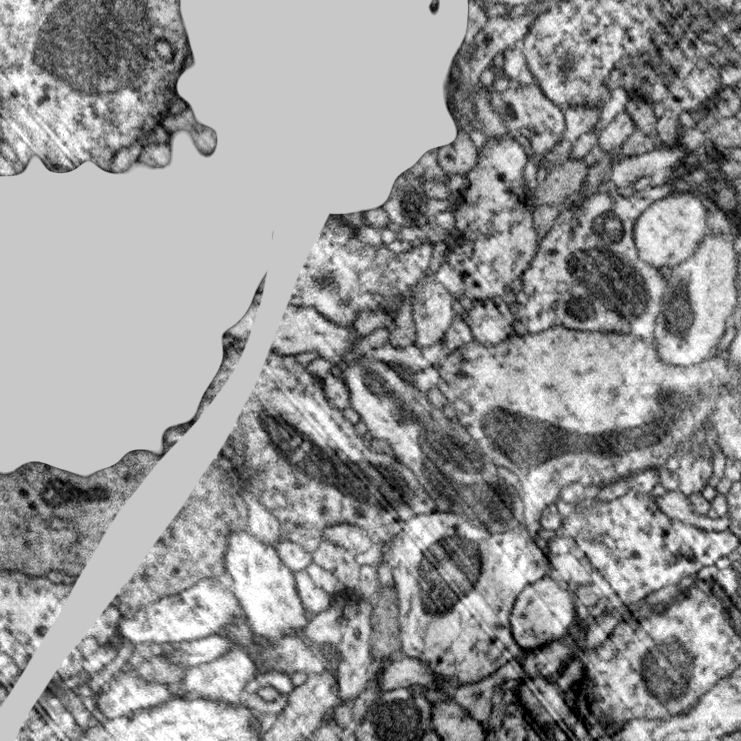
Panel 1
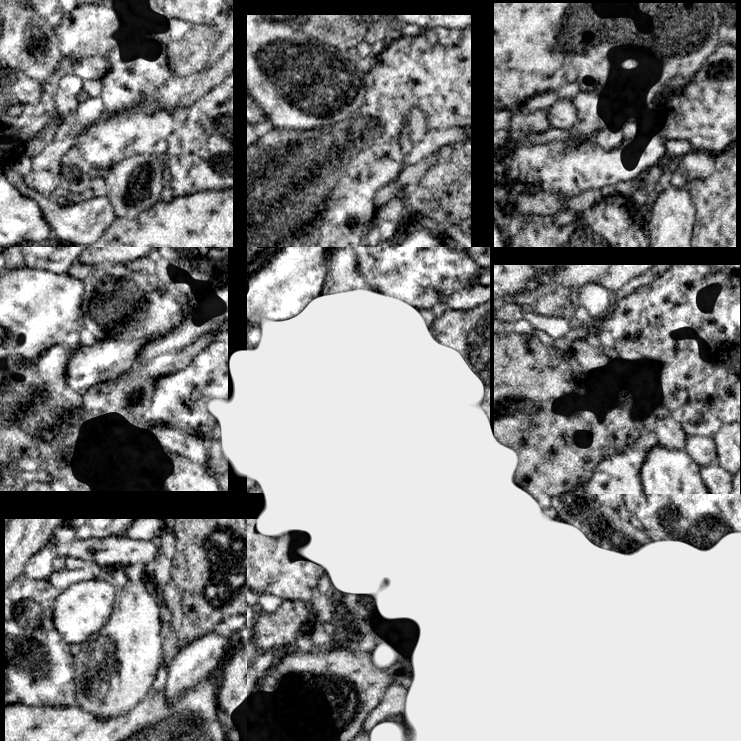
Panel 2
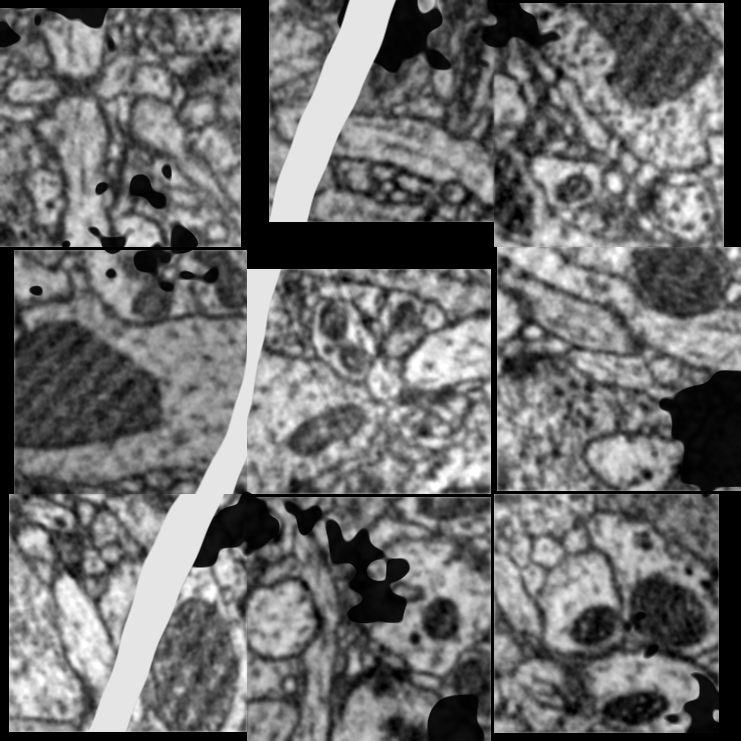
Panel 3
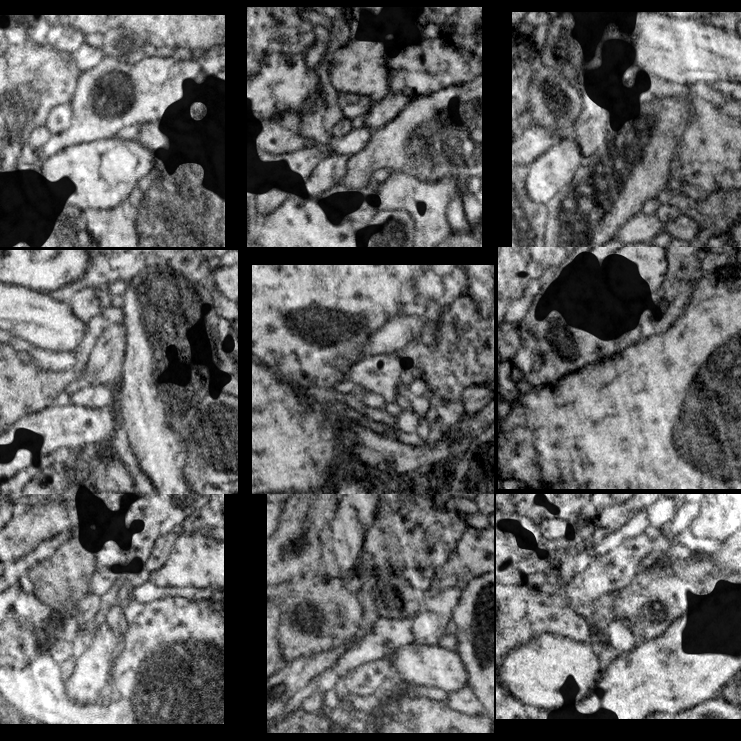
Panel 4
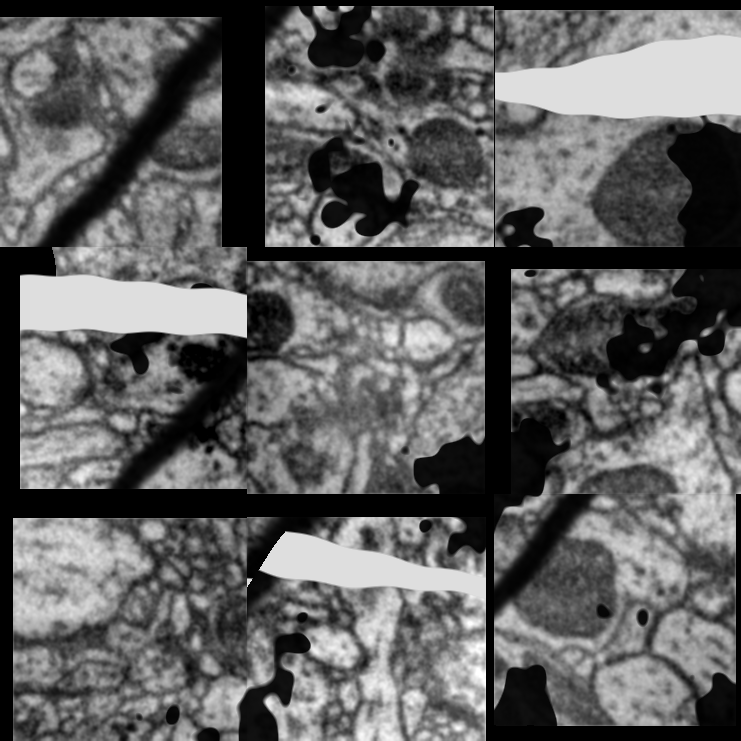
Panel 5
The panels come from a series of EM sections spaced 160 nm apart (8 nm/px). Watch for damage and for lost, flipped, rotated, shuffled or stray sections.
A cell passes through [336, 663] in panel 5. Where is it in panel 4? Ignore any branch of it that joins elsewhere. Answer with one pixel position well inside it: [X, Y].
[431, 665]

